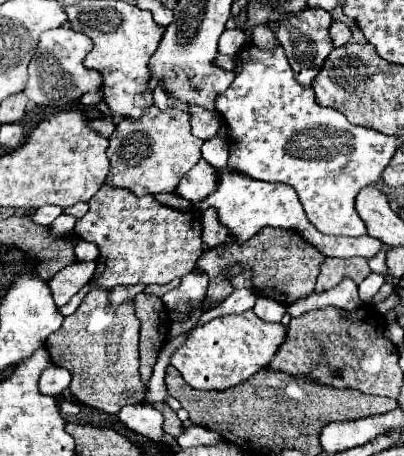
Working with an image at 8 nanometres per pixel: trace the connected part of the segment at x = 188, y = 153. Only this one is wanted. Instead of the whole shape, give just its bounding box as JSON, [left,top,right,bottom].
[106,106,202,196]

